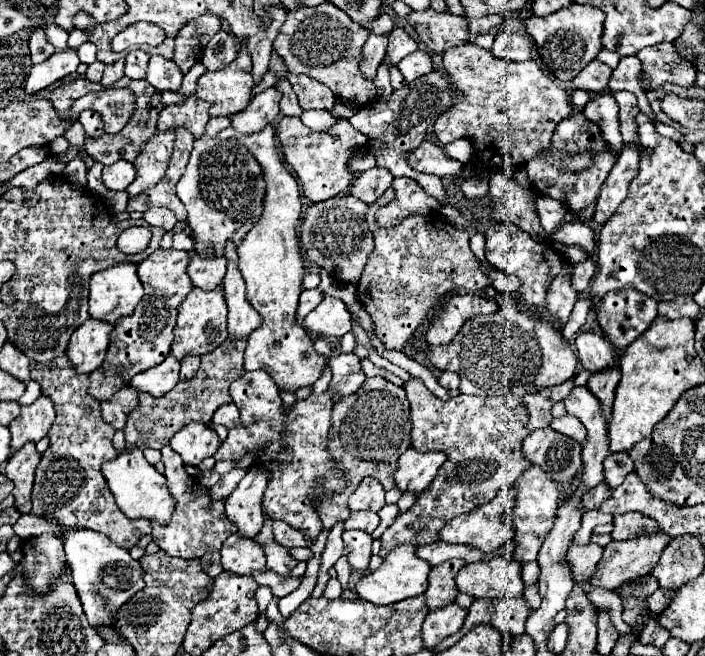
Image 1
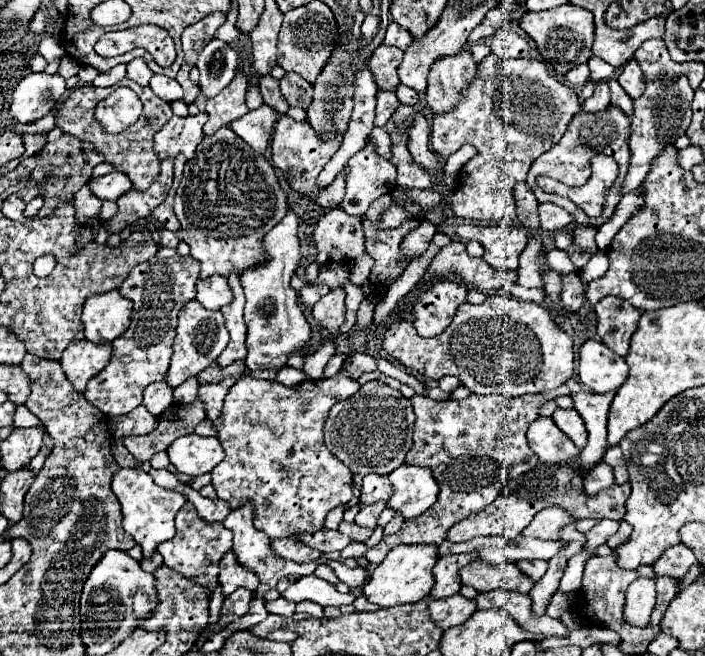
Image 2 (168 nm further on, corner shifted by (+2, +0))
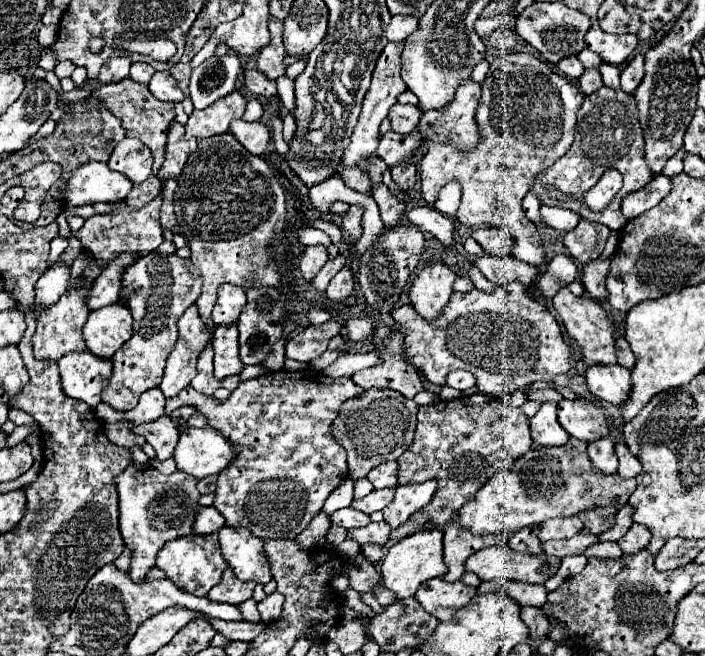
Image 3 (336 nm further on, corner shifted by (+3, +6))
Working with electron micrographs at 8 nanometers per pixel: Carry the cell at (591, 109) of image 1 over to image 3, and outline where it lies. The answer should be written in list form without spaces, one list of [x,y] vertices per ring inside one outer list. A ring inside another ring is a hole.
[[[585,70],[581,80],[579,80],[579,88],[583,94],[595,94],[599,88],[603,86],[603,80],[601,80],[601,74],[597,70]]]

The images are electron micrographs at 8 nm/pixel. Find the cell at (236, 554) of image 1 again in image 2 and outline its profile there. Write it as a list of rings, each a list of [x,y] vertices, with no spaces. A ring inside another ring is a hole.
[[[228,552],[226,558],[222,558],[218,580],[220,580],[224,596],[230,596],[236,588],[248,588],[248,590],[254,592],[258,588],[258,584],[260,584],[258,576],[254,576],[248,568],[240,566],[232,552]]]

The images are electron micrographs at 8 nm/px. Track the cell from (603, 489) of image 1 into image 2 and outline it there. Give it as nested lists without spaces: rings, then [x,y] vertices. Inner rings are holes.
[[[598,462],[598,466],[594,466],[594,470],[590,470],[590,474],[586,474],[586,478],[584,478],[584,490],[590,496],[598,494],[600,490],[604,490],[612,484],[614,484],[614,472],[604,462]]]

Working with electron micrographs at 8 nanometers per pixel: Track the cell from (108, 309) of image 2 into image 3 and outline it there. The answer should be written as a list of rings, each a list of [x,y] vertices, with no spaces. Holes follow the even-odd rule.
[[[121,302],[89,312],[89,318],[83,326],[87,350],[95,356],[111,358],[113,352],[121,348],[121,344],[133,334],[131,324],[131,310]]]

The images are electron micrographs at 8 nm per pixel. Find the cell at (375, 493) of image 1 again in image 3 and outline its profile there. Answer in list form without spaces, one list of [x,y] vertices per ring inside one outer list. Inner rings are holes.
[[[385,462],[375,466],[367,474],[367,480],[373,484],[373,488],[393,488],[397,486],[397,472],[399,472],[397,462]]]

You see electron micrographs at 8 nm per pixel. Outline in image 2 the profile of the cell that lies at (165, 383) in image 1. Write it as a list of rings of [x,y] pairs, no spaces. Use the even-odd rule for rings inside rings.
[[[154,382],[144,390],[144,406],[152,416],[160,416],[172,406],[172,388],[166,382]]]

